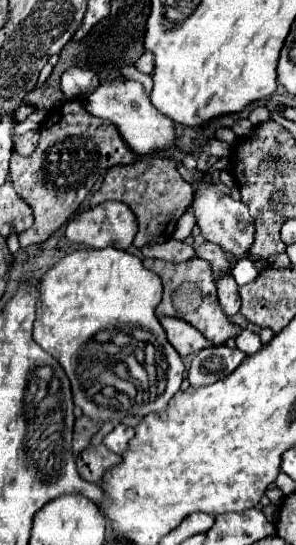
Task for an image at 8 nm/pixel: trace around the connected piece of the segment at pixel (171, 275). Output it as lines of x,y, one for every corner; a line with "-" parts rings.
198,257
184,263
168,263
162,259
144,259
144,265
160,275
164,283
164,297
156,307
158,317
178,317
196,327
212,345
224,345
228,339
236,339
244,329
234,325
228,315
224,315
216,297
216,283
212,281
212,265

